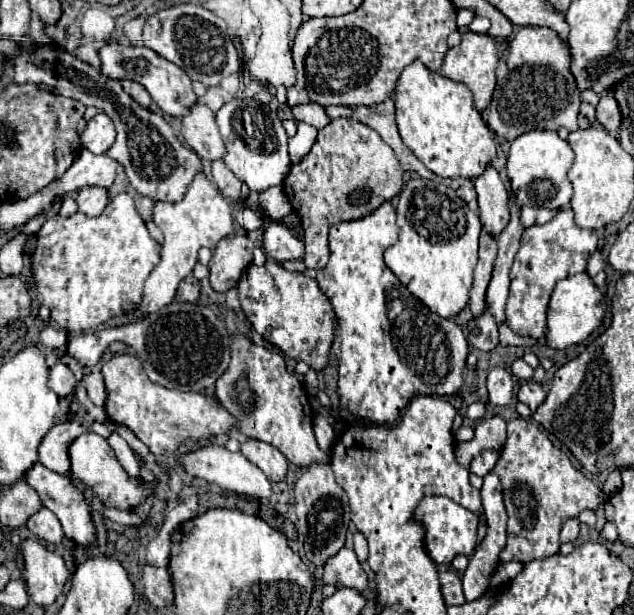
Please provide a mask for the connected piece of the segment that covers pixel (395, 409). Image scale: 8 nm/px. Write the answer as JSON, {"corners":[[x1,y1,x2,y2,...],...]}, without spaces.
{"corners":[[383,203,377,211,363,219,333,225,329,231,329,263,325,265,325,269,319,269,315,277,321,291,331,299,339,321,339,403,353,417,369,421,373,425,393,425,415,395,443,397,457,393,463,385,461,375,465,369,465,357,469,353,469,343,463,335,463,329,453,319,443,319,437,313,429,311,383,263,383,253,393,243,397,243,397,233,399,227,395,223,395,209,391,203]]}

